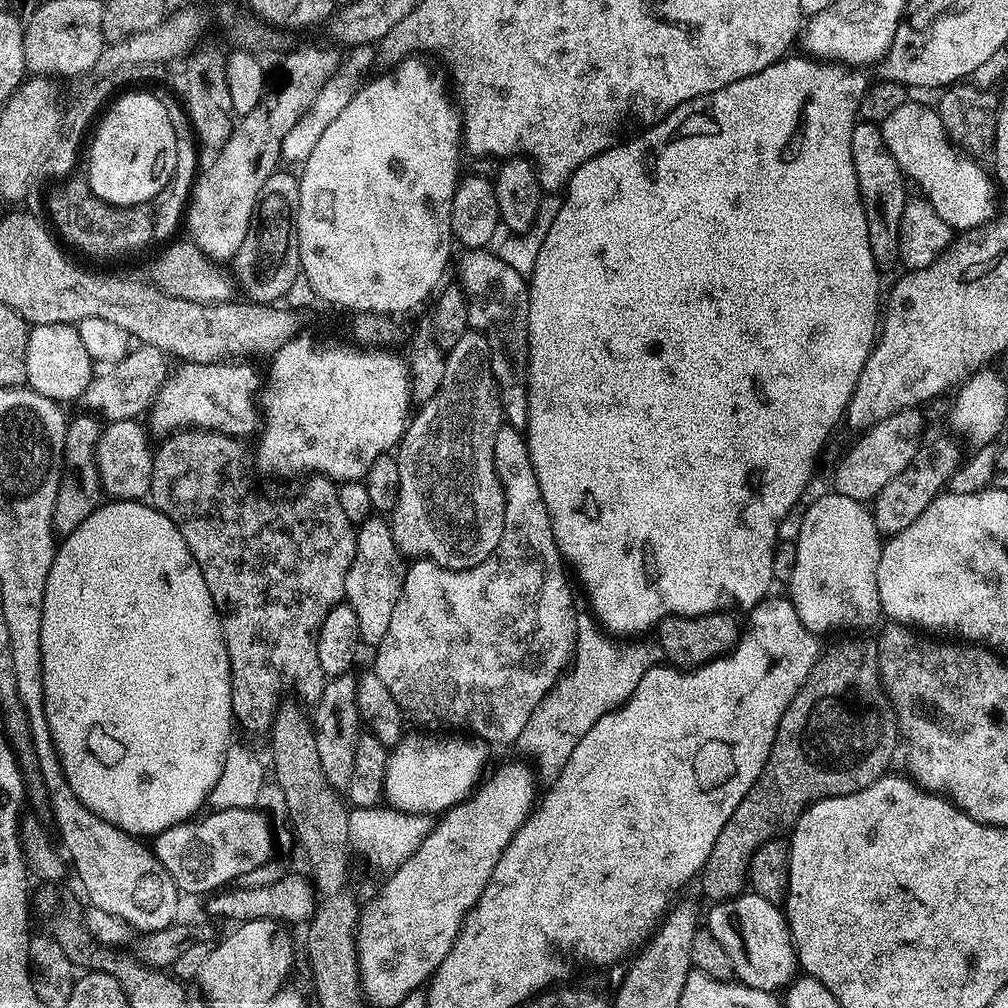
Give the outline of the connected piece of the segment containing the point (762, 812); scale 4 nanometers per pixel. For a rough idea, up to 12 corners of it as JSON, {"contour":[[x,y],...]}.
{"contour":[[880,645],[825,651],[698,885],[745,891],[752,856],[811,804],[889,771],[901,743]]}

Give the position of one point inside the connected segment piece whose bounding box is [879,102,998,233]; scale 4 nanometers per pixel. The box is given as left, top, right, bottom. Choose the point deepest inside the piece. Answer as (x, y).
(963, 195)

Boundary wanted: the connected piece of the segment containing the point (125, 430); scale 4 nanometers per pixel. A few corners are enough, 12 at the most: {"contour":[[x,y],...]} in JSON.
{"contour":[[139,419],[103,425],[96,465],[103,495],[151,493],[154,444]]}

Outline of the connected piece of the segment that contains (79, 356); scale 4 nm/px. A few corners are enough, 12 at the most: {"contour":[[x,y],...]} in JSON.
{"contour":[[33,324],[27,387],[79,401],[94,375],[75,324]]}

